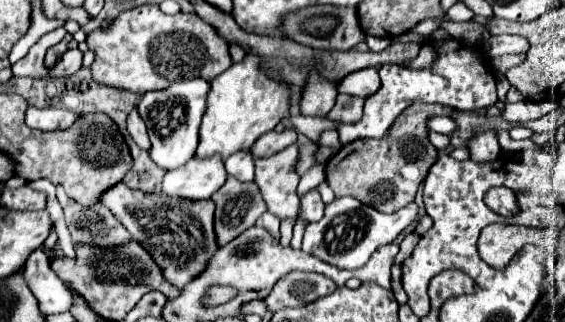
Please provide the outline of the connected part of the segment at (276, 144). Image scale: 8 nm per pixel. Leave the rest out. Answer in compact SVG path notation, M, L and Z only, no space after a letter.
M285 129L283 133L277 131L269 131L263 137L259 137L255 141L255 145L251 147L251 153L255 157L271 157L279 151L283 151L285 147L293 145L297 141L297 131L295 129Z

